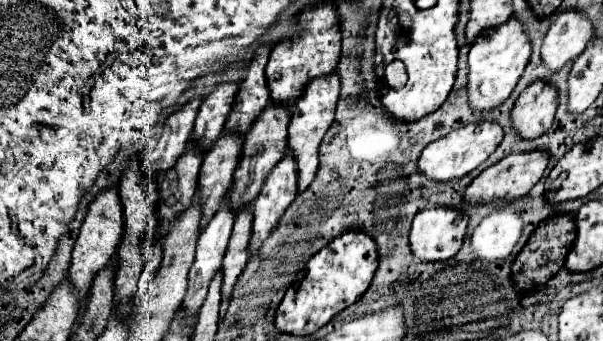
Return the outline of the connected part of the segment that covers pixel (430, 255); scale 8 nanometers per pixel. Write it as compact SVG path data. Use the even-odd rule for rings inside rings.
M426 205L414 217L414 223L412 223L412 231L410 231L412 253L418 259L426 259L426 261L446 261L460 251L466 237L466 227L468 227L466 213L452 209L448 205Z

